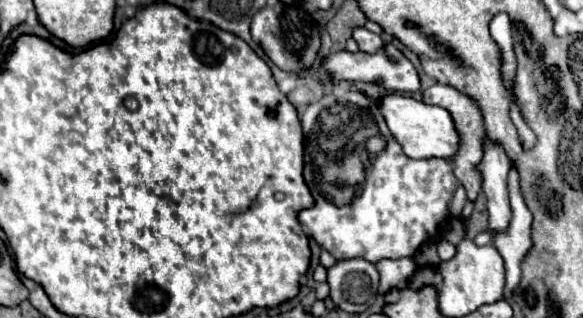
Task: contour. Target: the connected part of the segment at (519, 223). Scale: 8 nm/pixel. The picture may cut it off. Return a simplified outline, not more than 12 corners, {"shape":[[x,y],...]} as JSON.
{"shape":[[508,174],[512,222],[494,236],[506,264],[504,300],[520,282],[520,262],[530,250],[532,212]]}

